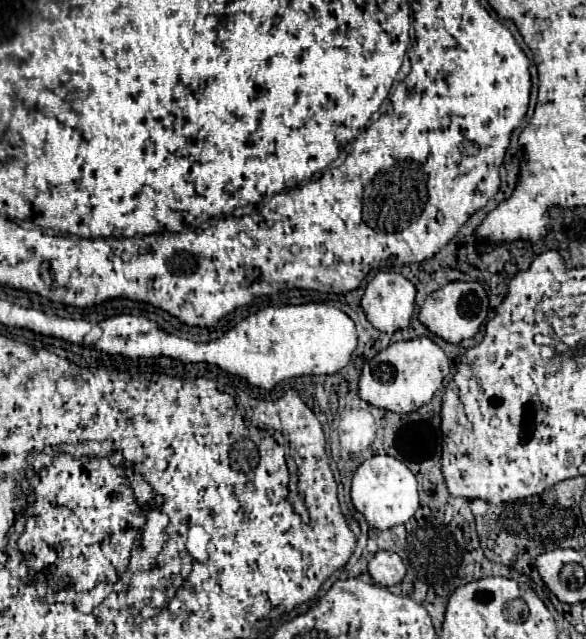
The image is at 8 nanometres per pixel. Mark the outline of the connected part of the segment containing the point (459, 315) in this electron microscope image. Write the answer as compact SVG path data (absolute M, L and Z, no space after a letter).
M454 281L454 283L444 285L442 289L434 291L432 295L428 295L424 305L420 307L418 319L424 327L428 327L440 339L458 345L460 341L472 339L478 333L486 315L488 315L488 295L482 289L482 285L480 283Z

